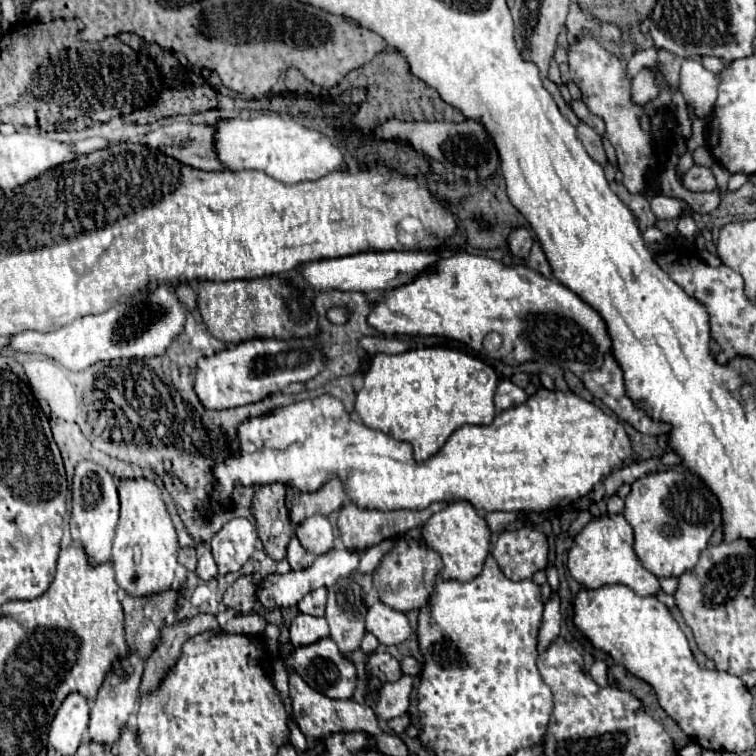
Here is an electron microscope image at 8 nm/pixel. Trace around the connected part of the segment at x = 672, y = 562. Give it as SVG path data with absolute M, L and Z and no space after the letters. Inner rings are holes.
M665 469L657 473L649 473L647 477L637 479L631 485L631 493L625 499L623 511L627 523L635 531L633 549L647 571L655 577L679 577L683 571L689 571L699 561L701 549L707 547L709 537L715 529L721 527L721 509L715 495L705 487L705 483L691 471L685 469Z

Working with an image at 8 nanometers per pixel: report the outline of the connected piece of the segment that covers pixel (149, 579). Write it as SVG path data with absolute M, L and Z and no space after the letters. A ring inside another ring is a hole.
M123 479L119 481L121 519L113 541L111 563L115 569L117 585L133 597L151 597L171 587L177 567L177 535L161 501L159 487L149 479Z

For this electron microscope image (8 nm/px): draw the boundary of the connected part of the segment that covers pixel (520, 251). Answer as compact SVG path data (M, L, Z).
M525 227L515 229L515 231L509 235L509 249L511 249L513 255L517 255L517 257L521 257L521 259L527 259L531 245L533 245L533 237L531 237L531 233L529 233Z

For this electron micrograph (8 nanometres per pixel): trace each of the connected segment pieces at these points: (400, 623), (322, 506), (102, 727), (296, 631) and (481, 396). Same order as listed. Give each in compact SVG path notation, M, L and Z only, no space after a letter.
M377 601L369 607L367 631L371 631L383 645L399 645L410 636L411 626L405 613L393 611L391 607Z
M331 479L315 493L299 493L293 487L287 487L287 509L293 525L303 523L311 515L327 517L333 511L339 511L345 501L345 491L339 479Z
M129 655L123 661L117 661L109 675L105 677L99 695L95 699L95 705L91 709L91 721L89 721L89 739L93 743L99 743L107 749L113 747L113 743L119 739L123 725L127 723L127 717L131 715L135 703L139 701L139 683L143 675L143 659L137 655Z
M297 613L297 617L291 621L289 627L289 641L293 647L311 645L327 635L329 635L327 621L323 617L313 617L305 613Z
M447 347L409 349L399 355L377 353L365 373L365 385L357 393L355 411L361 421L393 439L411 441L415 459L435 455L447 437L461 425L489 425L495 417L493 395L497 373L477 357Z

